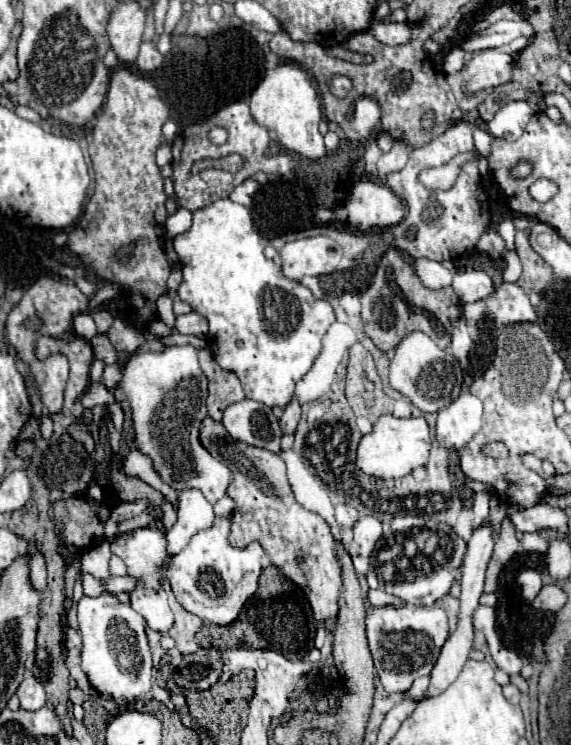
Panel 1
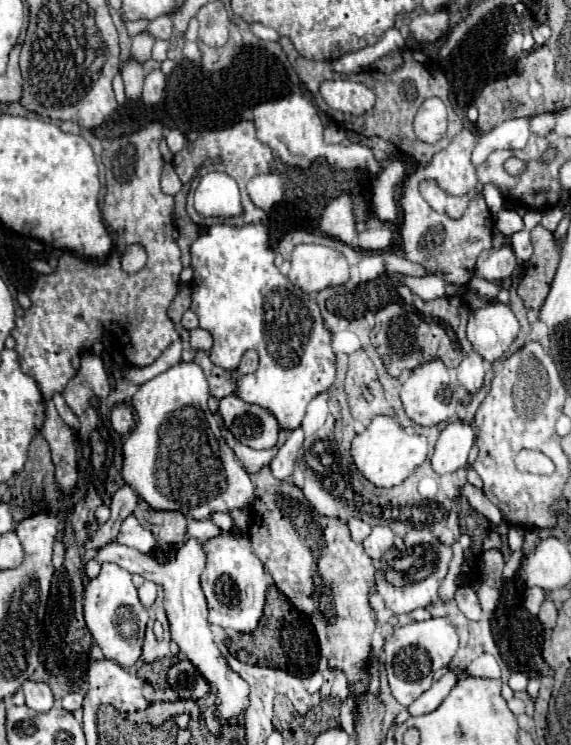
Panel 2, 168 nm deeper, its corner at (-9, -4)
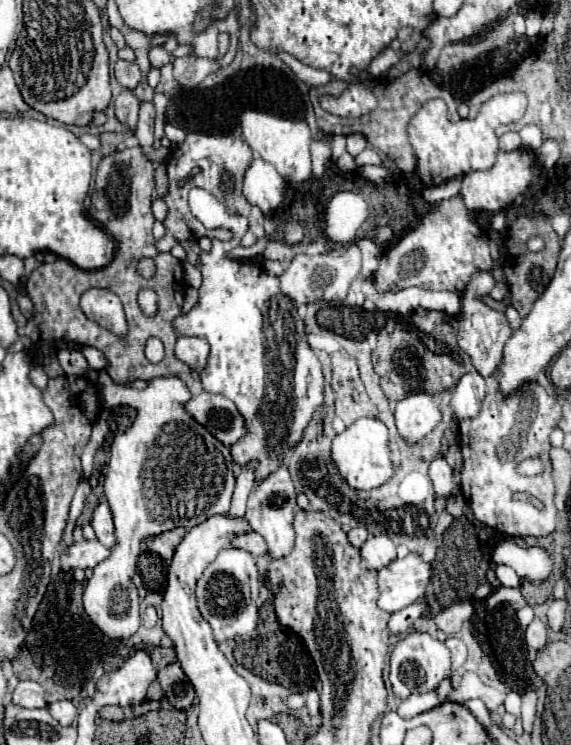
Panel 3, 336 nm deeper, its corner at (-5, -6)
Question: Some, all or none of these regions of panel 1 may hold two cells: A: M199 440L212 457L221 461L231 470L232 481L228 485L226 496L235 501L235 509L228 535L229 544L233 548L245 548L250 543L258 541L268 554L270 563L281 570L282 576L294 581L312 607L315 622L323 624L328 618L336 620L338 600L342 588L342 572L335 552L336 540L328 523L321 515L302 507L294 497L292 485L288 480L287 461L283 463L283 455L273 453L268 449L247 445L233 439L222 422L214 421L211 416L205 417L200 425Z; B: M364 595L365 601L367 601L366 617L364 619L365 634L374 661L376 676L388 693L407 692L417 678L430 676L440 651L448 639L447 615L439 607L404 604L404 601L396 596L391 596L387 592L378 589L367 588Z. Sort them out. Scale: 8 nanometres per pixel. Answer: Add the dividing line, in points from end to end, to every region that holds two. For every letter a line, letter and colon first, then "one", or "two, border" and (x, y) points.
A: one
B: two, border (404, 604), (385, 604), (367, 605)

